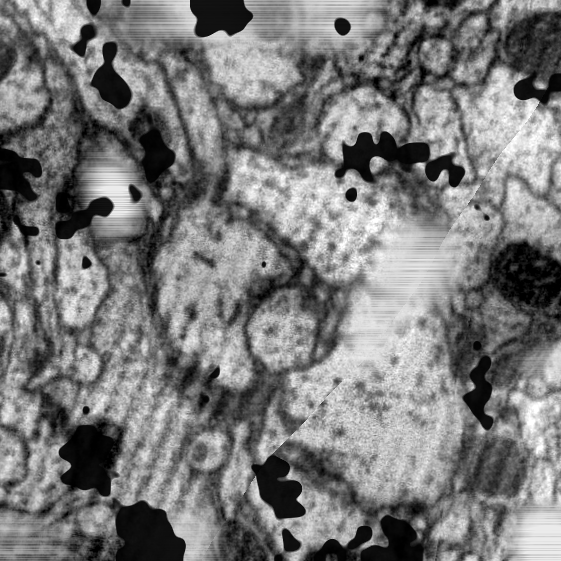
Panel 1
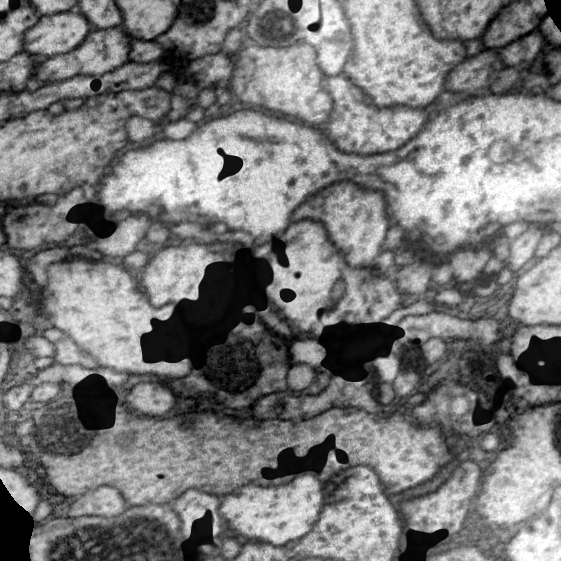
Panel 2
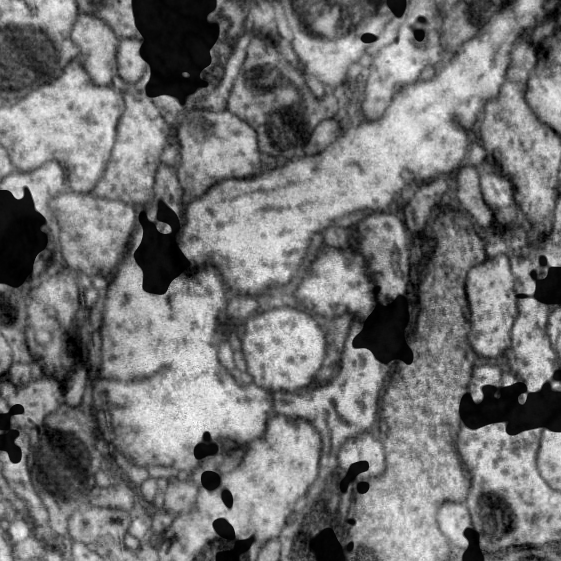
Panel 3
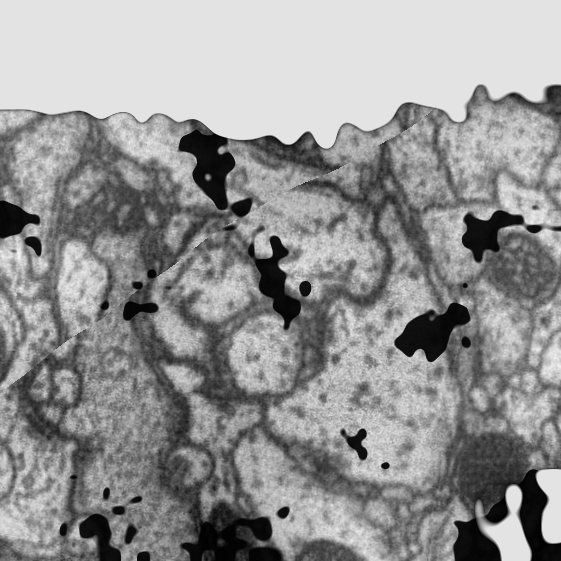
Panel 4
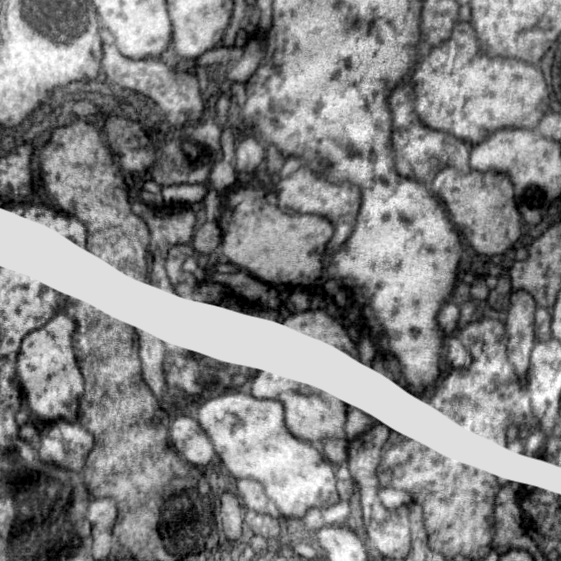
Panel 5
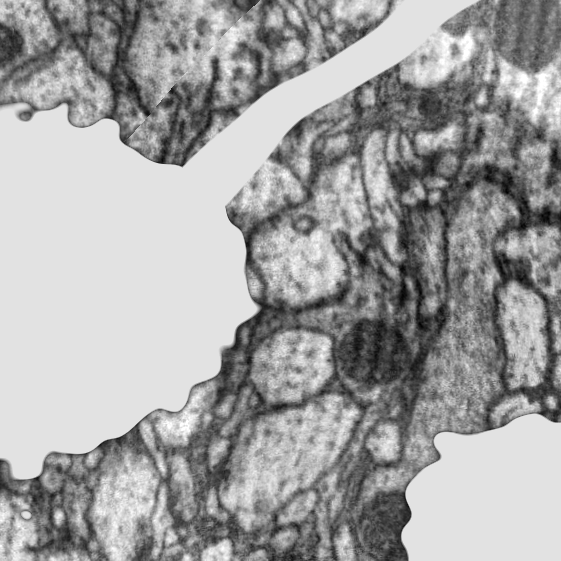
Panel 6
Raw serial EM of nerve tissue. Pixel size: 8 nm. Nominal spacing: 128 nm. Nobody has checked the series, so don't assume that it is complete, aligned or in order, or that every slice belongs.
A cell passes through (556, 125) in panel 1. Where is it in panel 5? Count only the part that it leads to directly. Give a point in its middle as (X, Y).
(456, 90)

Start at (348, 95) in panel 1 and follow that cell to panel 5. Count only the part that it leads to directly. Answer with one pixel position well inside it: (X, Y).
(302, 193)

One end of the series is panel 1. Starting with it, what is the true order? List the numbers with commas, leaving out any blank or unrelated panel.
1, 4, 3, 6, 2, 5

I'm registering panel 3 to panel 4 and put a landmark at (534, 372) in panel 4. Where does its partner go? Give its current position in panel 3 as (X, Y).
(15, 365)

